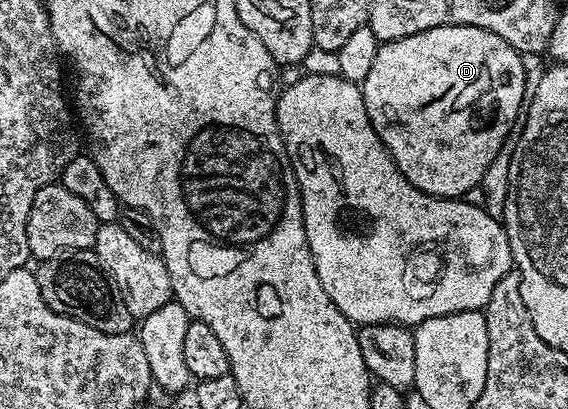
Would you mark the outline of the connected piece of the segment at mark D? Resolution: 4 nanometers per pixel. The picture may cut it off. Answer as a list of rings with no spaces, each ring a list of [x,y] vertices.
[[[438,26],[381,43],[362,85],[366,114],[400,173],[418,190],[431,196],[464,198],[481,183],[522,106],[520,55],[498,34],[474,26]]]

